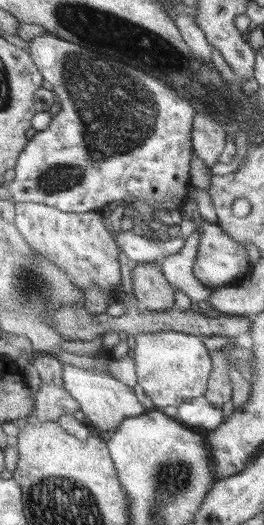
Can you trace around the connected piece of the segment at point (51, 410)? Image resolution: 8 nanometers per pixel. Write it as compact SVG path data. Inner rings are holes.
M41 384L35 394L36 404L32 418L39 422L56 422L61 416L81 410L76 400L62 386Z

